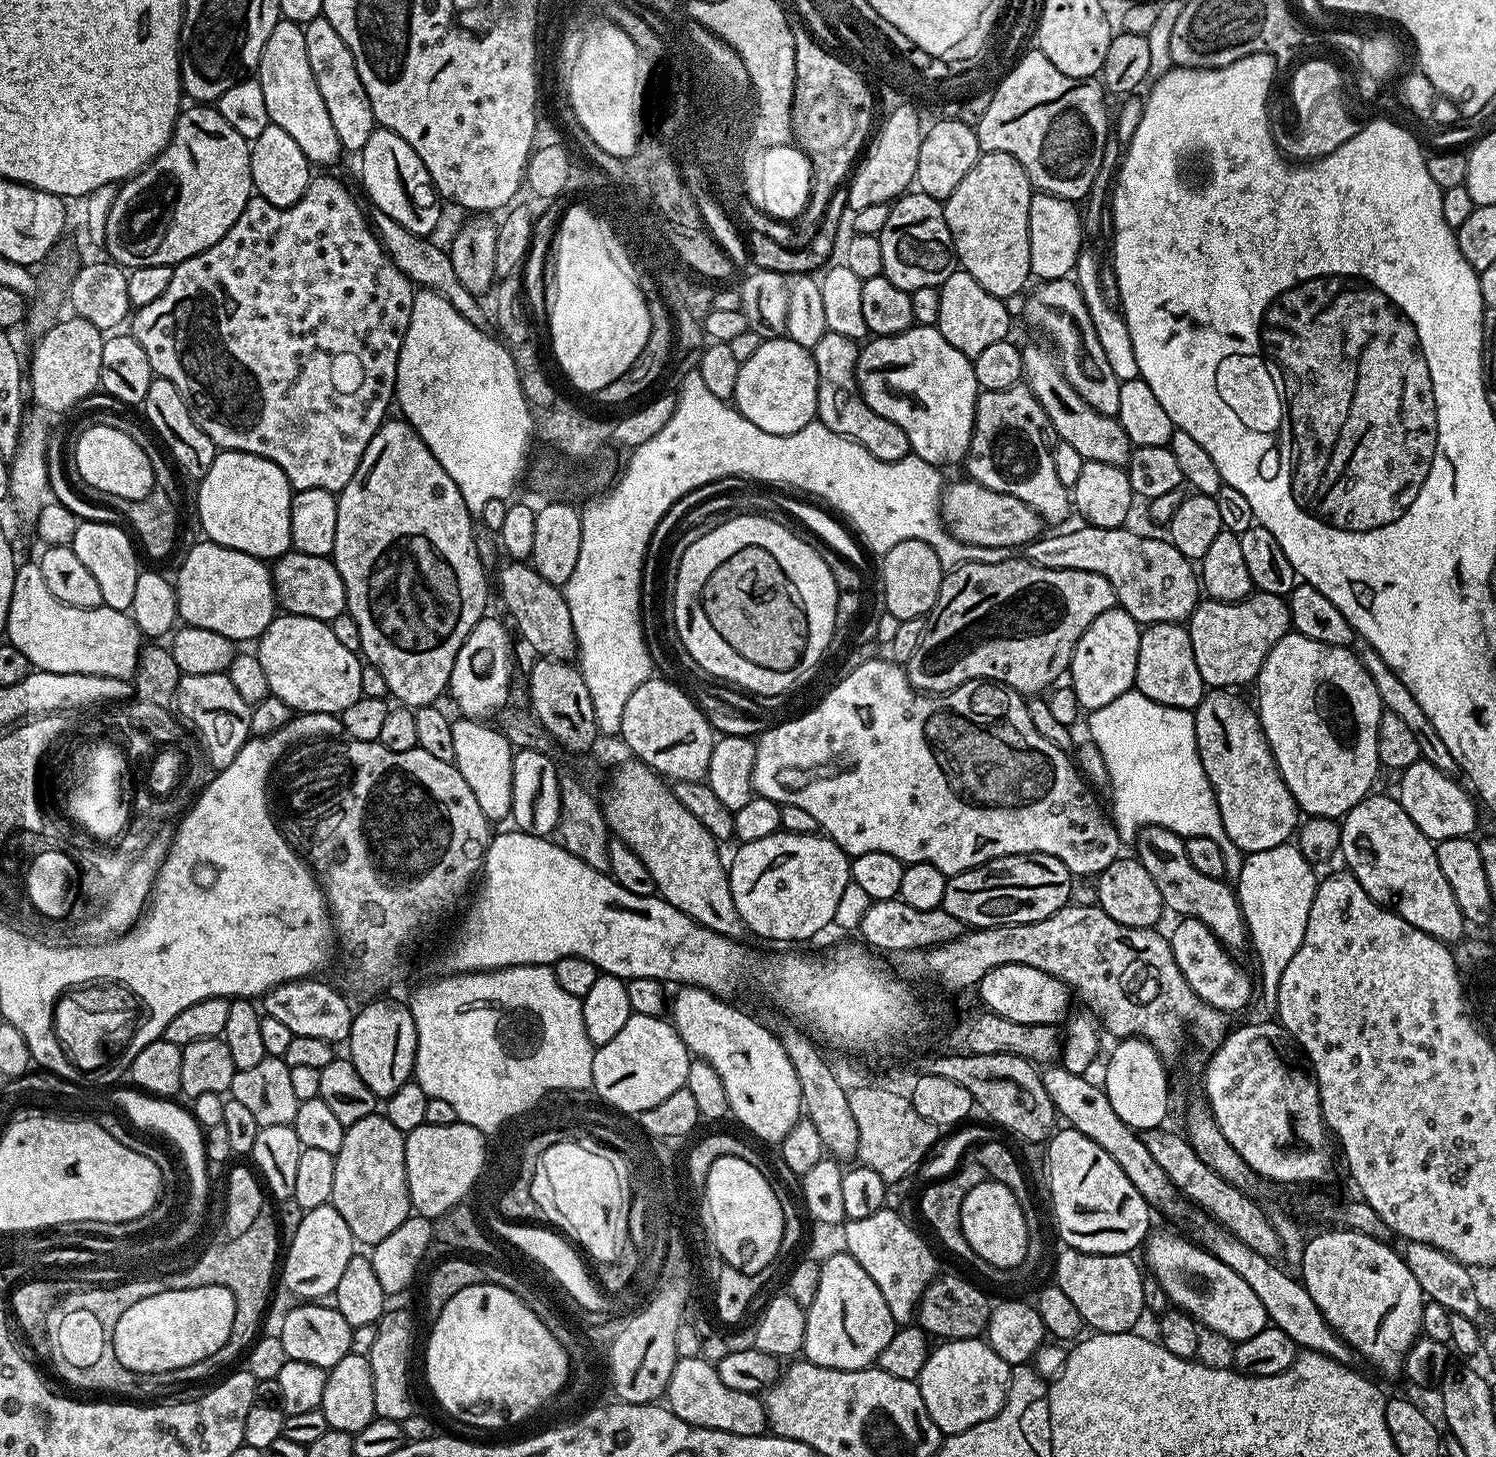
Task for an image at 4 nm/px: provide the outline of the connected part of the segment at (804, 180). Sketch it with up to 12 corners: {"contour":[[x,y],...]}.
{"contour":[[761,148],[744,168],[749,202],[776,220],[803,217],[806,153]]}

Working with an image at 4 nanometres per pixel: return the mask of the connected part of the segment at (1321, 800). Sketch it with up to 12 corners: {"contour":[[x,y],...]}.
{"contour":[[1289,630],[1254,681],[1305,817],[1343,818],[1381,771],[1352,648]]}

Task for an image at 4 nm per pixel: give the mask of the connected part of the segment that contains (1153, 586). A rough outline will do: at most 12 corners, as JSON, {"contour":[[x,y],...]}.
{"contour":[[1123,528],[1040,535],[1023,559],[1102,574],[1141,626],[1187,621],[1193,561]]}

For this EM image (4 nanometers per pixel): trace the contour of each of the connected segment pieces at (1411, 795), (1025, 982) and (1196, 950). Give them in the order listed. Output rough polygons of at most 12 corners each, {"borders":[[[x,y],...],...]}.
{"borders":[[[1423,758],[1399,776],[1399,802],[1429,840],[1473,835],[1477,805]],[[1017,964],[980,979],[981,1005],[1010,1022],[1059,1025],[1068,985]],[[1189,916],[1170,932],[1190,990],[1240,1012],[1252,984],[1233,953]]]}

